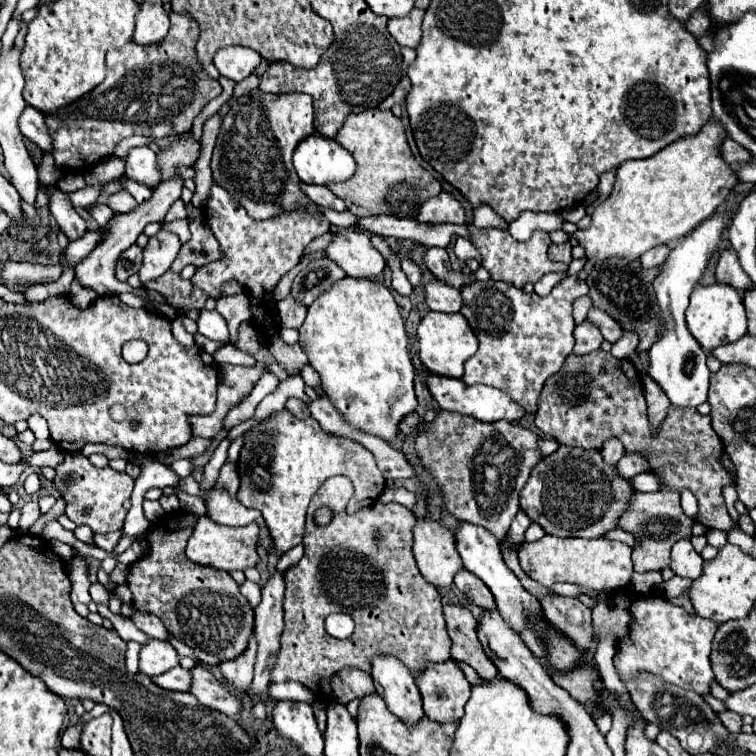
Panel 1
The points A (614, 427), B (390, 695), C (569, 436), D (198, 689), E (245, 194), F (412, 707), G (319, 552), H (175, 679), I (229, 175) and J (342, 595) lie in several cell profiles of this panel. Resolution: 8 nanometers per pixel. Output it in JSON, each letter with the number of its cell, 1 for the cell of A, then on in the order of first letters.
{"A":1,"B":2,"C":1,"D":3,"E":4,"F":2,"G":5,"H":6,"I":4,"J":5}

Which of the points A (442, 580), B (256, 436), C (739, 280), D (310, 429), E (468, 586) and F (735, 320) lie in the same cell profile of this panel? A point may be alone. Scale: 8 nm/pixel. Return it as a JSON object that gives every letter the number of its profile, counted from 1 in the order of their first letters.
{"A":1,"B":2,"C":3,"D":2,"E":4,"F":5}

